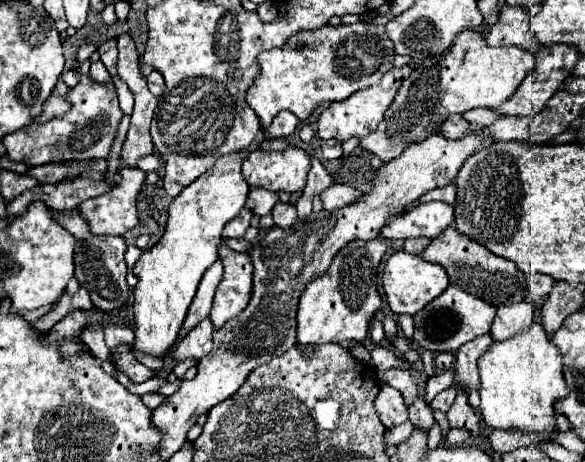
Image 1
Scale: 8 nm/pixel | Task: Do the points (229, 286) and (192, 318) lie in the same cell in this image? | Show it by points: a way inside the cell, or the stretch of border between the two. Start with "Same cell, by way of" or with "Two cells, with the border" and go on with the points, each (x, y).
Two cells, with the border (209, 318), (211, 308), (213, 305), (214, 295), (216, 289), (219, 287), (223, 275), (223, 265), (222, 262), (218, 259)

